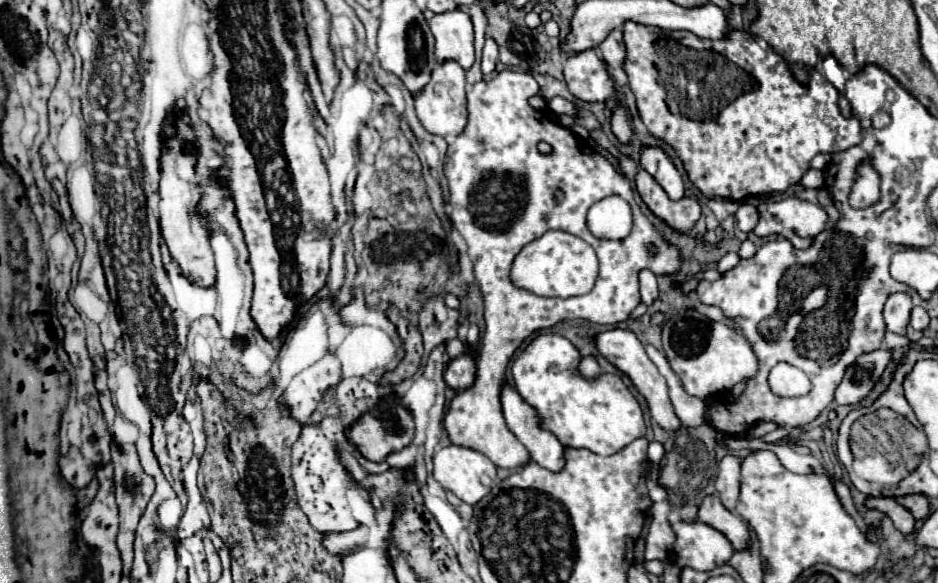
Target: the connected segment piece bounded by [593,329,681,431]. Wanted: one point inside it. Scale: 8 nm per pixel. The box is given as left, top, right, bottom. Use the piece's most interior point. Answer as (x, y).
(620, 347)

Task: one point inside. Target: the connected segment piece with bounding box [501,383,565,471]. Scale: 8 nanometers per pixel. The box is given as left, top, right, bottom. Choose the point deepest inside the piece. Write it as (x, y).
(521, 419)

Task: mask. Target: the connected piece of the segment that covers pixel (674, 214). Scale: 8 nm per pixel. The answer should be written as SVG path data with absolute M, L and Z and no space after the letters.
M641 167L635 175L635 189L651 213L679 233L689 233L701 217L701 207L695 199L683 197L681 201L671 201L661 185L647 171L641 171Z

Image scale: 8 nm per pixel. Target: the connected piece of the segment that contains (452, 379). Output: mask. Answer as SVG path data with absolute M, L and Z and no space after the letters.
M461 355L457 359L451 359L445 371L445 383L453 391L465 391L465 387L473 385L475 377L477 377L477 365L471 355Z

